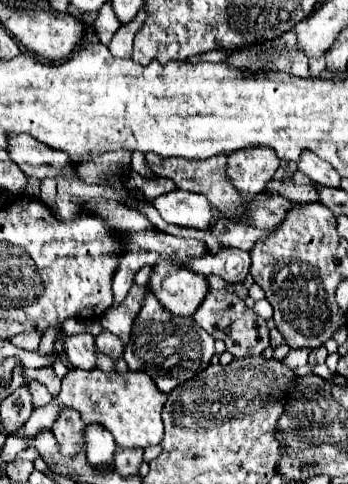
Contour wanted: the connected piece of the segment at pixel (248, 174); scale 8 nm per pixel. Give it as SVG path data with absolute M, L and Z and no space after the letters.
M255 146L247 150L235 150L229 156L227 176L233 180L233 186L247 198L265 190L265 184L273 178L279 168L279 158L267 146Z

